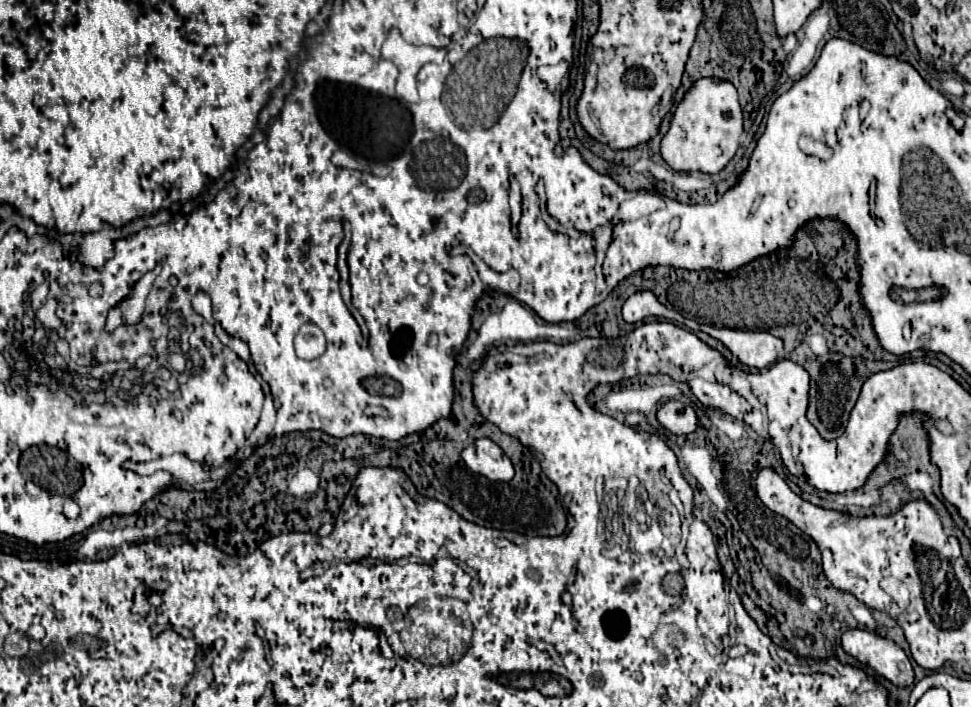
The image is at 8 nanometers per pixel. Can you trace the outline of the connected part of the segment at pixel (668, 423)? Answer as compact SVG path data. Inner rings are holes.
M667 400L657 410L657 420L665 426L671 434L689 434L697 426L697 416L691 406L683 404L681 400Z

